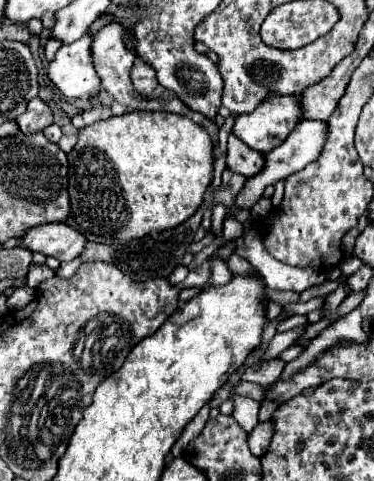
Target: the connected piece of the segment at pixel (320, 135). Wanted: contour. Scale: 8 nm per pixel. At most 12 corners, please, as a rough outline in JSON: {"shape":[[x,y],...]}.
{"shape":[[301,121],[283,145],[265,155],[235,205],[259,201],[267,185],[315,161],[327,121]]}

